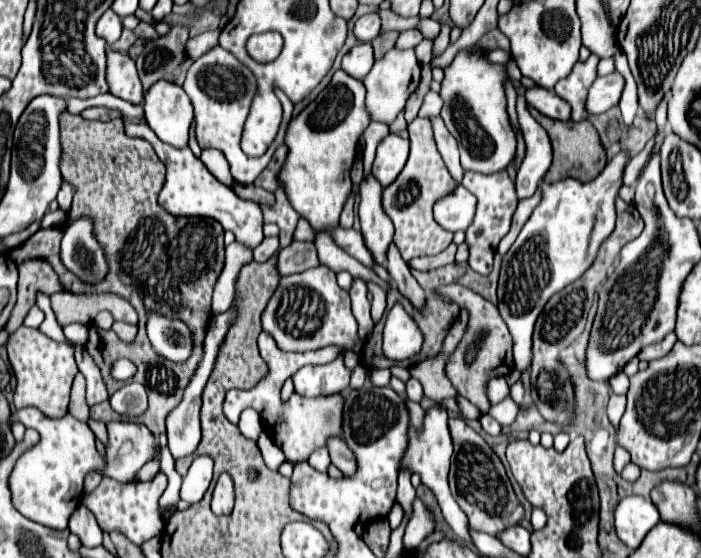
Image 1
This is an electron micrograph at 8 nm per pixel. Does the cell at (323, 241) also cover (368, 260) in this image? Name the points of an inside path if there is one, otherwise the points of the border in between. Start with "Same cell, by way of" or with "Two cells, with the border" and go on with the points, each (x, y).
Two cells, with the border (329, 232), (337, 246), (340, 246), (348, 255), (351, 255), (355, 260), (358, 260), (362, 265), (372, 270)

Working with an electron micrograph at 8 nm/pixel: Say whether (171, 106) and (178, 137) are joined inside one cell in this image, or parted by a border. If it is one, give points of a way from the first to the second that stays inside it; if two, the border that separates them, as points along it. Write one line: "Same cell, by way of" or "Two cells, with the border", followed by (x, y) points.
Same cell, by way of (170, 120)

